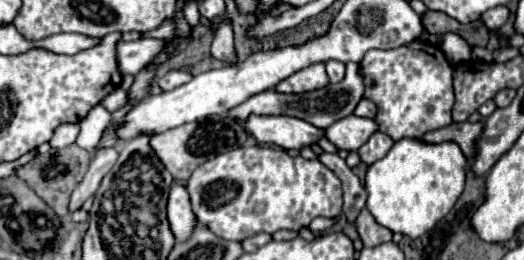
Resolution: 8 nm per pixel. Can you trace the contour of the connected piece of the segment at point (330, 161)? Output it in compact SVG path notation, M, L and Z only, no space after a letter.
M321 154L319 160L327 168L331 168L343 182L343 214L349 224L355 224L355 220L357 220L359 212L365 208L365 200L367 200L367 192L365 192L363 184L353 174L353 170L345 164L345 160L339 158L337 154Z

